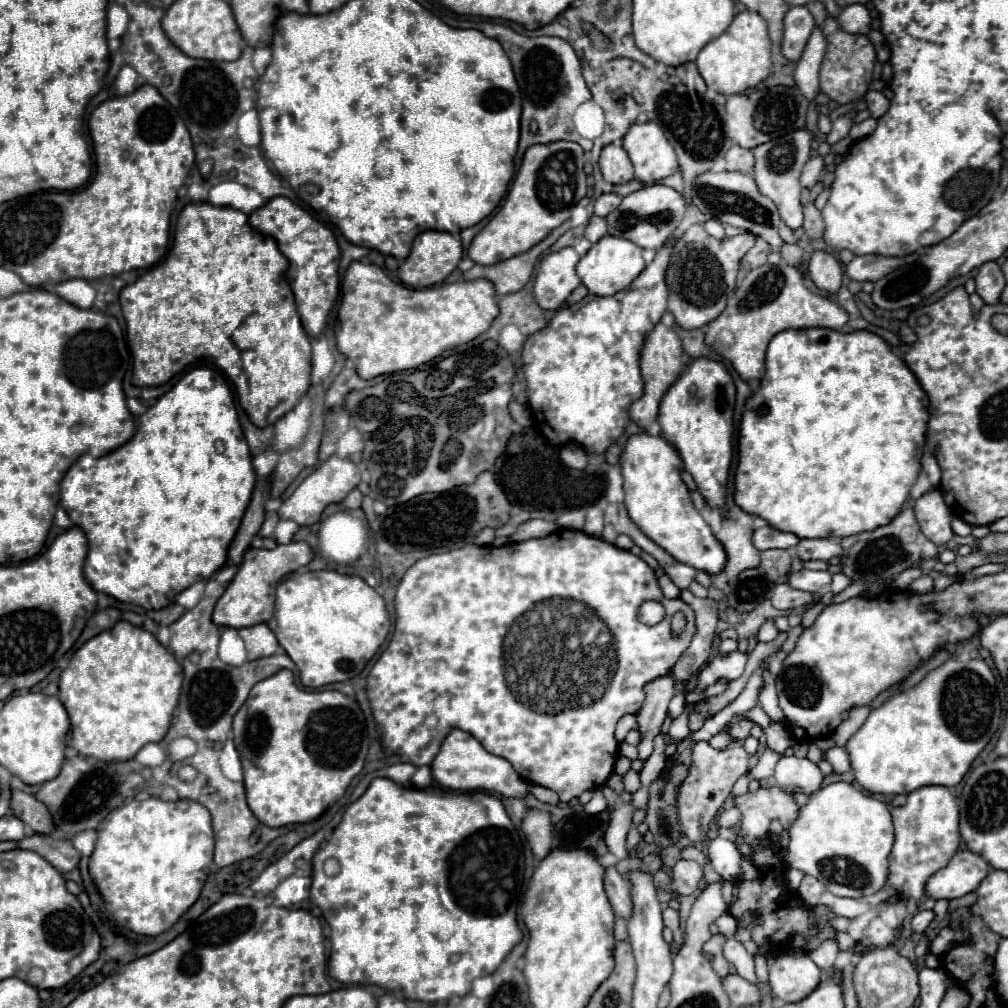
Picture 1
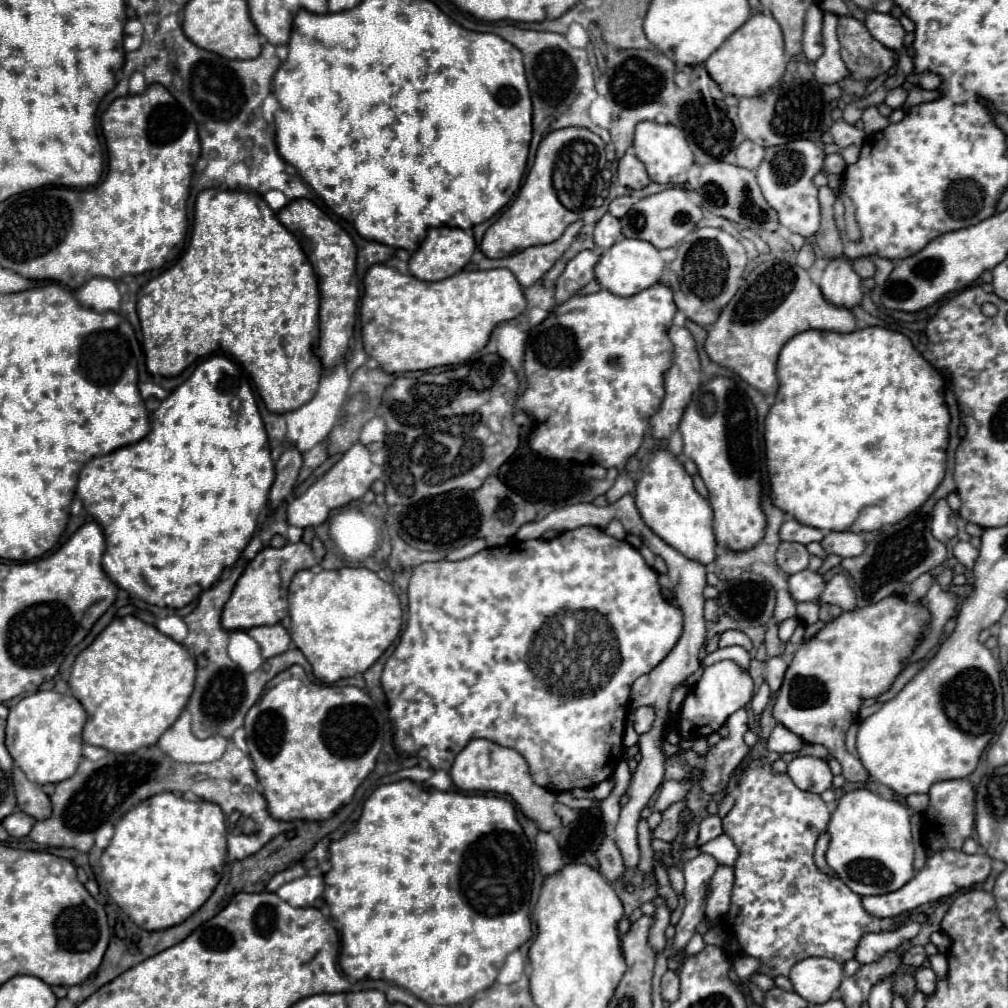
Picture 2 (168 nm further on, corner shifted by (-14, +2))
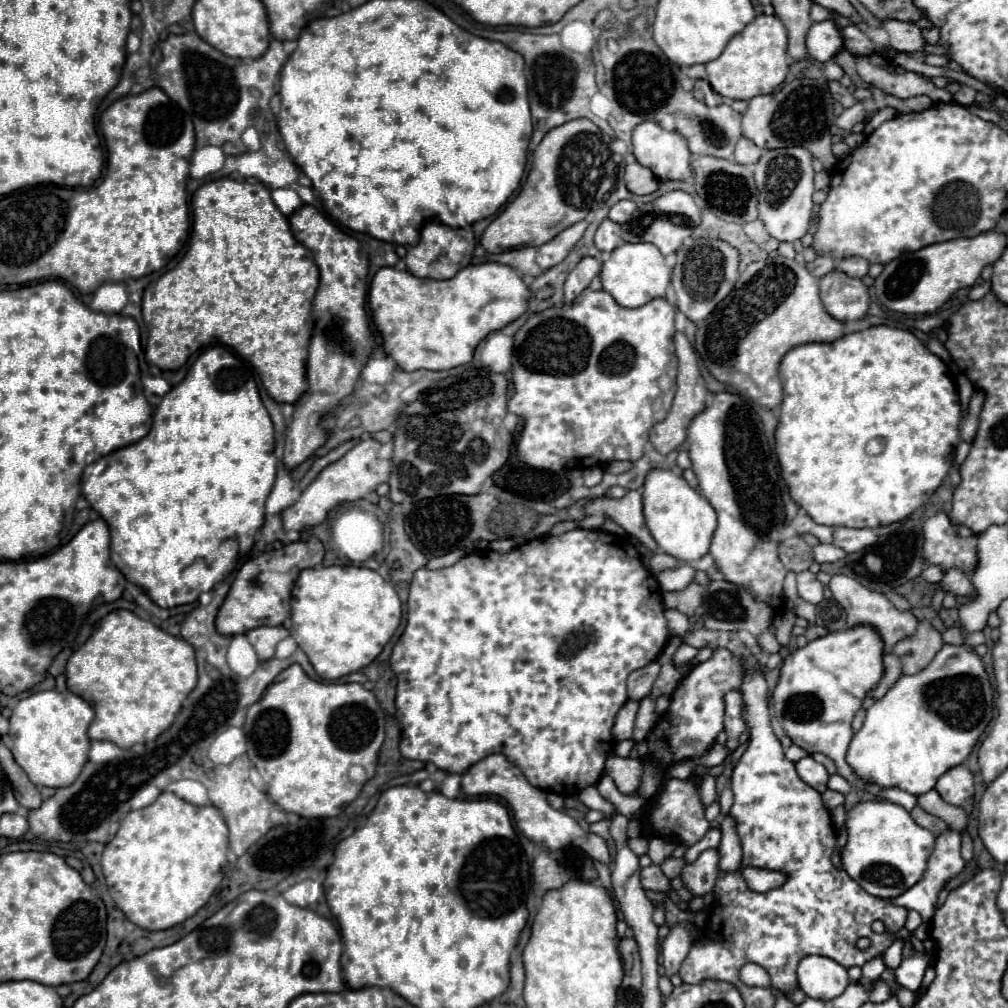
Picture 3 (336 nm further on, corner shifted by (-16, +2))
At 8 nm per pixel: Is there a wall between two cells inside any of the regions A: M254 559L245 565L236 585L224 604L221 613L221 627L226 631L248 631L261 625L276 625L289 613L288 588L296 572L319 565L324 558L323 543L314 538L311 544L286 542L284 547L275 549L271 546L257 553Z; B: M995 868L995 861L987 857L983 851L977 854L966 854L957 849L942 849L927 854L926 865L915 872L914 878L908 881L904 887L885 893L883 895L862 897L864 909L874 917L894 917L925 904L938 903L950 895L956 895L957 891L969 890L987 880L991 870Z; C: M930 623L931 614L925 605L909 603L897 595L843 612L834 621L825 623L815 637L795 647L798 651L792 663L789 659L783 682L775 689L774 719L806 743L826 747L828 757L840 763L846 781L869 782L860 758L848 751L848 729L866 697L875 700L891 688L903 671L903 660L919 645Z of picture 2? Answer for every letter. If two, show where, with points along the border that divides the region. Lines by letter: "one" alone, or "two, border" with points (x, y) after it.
A: one
B: one
C: one

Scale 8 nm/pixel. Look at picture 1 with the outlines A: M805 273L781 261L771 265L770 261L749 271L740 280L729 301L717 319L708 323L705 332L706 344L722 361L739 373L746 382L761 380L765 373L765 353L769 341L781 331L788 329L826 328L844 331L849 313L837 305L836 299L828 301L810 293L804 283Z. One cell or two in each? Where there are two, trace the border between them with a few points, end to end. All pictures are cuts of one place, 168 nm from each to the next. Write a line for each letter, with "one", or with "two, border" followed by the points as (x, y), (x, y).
A: one

